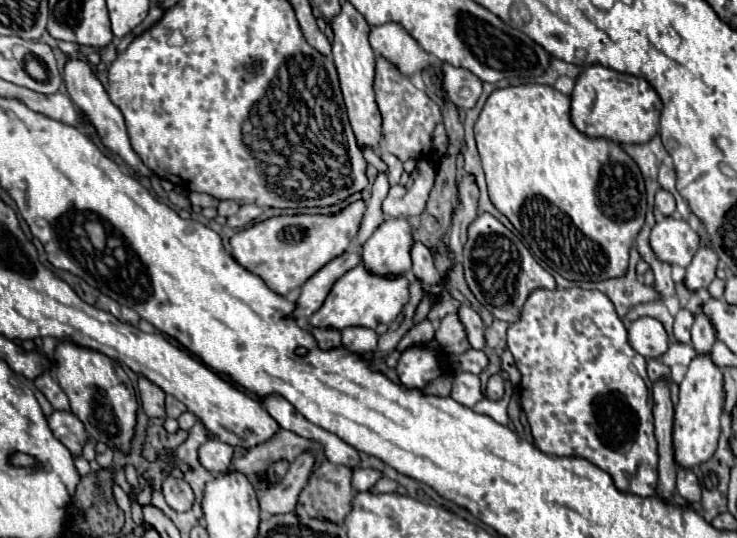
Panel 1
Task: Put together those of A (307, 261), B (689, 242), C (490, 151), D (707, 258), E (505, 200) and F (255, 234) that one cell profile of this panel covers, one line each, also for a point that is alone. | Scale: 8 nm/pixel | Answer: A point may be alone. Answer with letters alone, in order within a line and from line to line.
A F
B
C E
D

